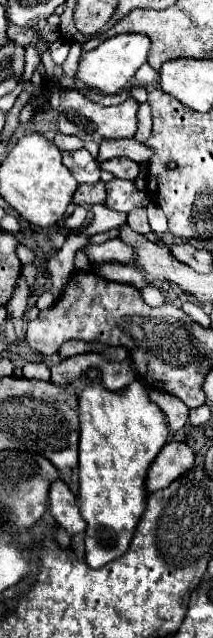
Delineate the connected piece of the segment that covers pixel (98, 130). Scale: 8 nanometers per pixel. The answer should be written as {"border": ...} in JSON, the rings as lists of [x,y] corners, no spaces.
{"border":[[[76,89],[64,91],[62,93],[62,103],[60,103],[60,133],[64,135],[74,135],[82,141],[108,141],[108,139],[134,139],[138,131],[138,107],[140,103],[136,99],[126,99],[124,103],[116,107],[102,107],[80,95]]]}

